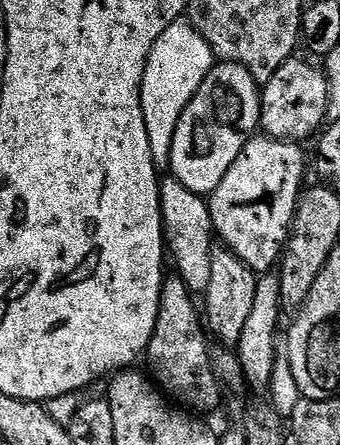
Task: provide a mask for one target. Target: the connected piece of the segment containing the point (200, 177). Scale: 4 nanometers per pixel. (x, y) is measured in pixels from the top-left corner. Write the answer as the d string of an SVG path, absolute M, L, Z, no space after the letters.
M219 61L209 71L205 83L201 83L197 95L193 95L177 123L169 162L170 176L185 183L185 187L194 193L214 193L221 179L225 179L225 171L233 167L237 155L241 155L249 138L260 128L260 115L260 82L243 65Z

